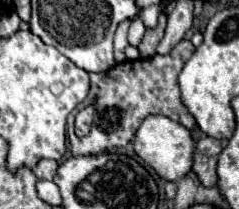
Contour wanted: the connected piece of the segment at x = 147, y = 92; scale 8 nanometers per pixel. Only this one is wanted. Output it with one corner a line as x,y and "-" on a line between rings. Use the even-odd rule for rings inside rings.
183,39
171,53
167,55
153,55
149,59
137,59
137,61
123,61
117,63
113,69
103,73
91,73
91,91
89,97
81,103
81,107
95,105
95,119
91,133
87,137
77,137
73,133
73,119
77,111
69,117
69,129
67,137
71,141
73,155
95,155
95,153
107,153
119,147
125,147
133,135
137,133
141,121
149,115
165,115
177,123
181,123
187,129
193,129
197,123
193,115
187,111
187,107
179,99
179,85
177,75
183,69
185,61
193,55
195,47
189,39

